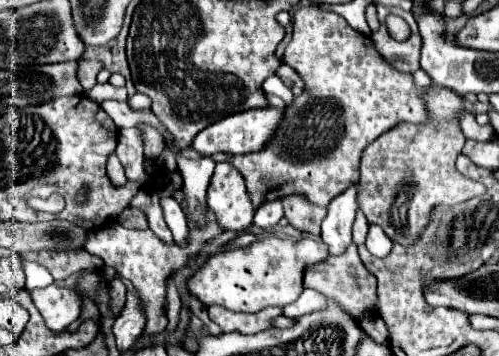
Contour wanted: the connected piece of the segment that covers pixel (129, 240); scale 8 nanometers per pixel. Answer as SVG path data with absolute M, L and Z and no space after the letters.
M209 207L206 208L206 218L207 223L203 227L189 221L189 237L187 237L187 243L183 247L179 247L177 243L171 243L171 245L163 243L153 231L125 229L119 223L113 223L113 225L101 227L101 229L93 229L87 233L87 241L85 241L83 249L89 251L91 255L101 257L105 265L115 267L121 277L125 277L133 283L133 289L135 289L135 293L141 299L143 309L145 309L145 319L147 319L145 329L143 329L145 335L161 333L167 327L167 315L165 315L167 279L175 271L183 269L187 265L187 259L193 257L203 245L211 243L213 239L217 239L225 231L221 225L217 225L217 219Z

